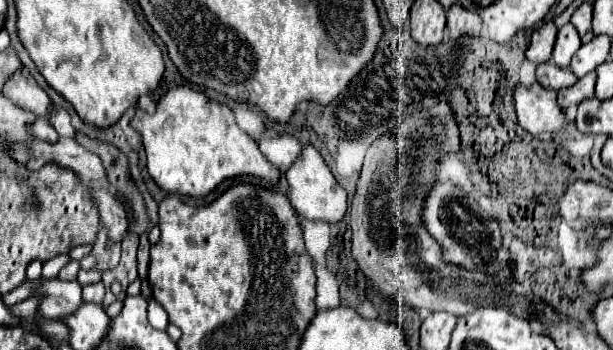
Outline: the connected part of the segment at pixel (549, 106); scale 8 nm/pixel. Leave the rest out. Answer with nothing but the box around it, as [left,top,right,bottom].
[515,83,569,137]

